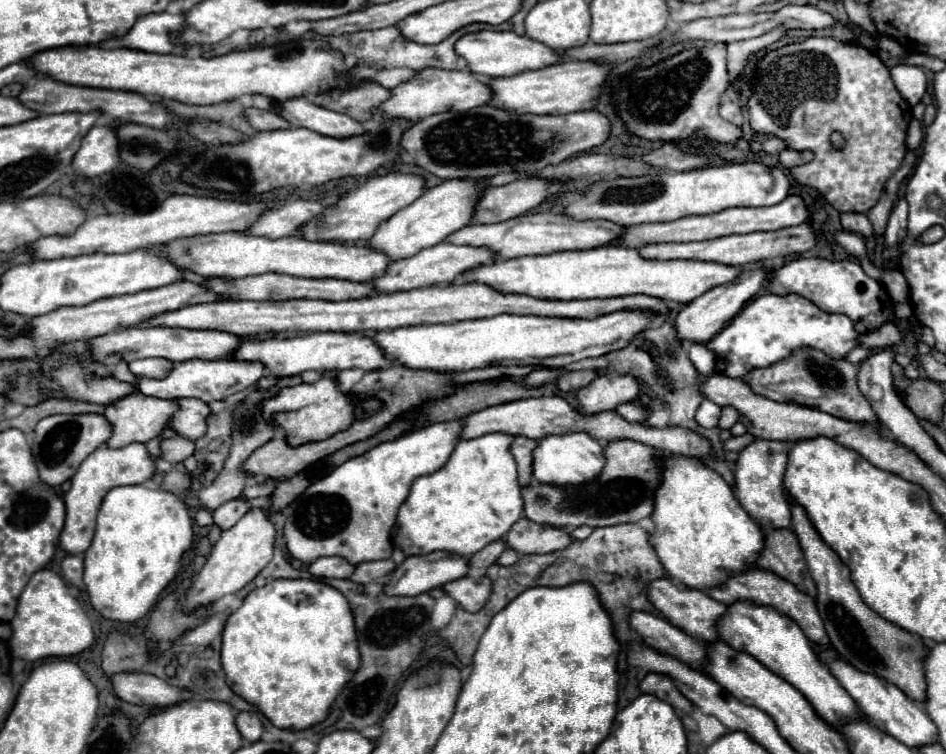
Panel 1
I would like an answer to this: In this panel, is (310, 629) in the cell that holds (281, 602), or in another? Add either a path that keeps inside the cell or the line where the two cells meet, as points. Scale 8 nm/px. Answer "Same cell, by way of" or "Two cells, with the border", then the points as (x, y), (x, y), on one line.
Same cell, by way of (297, 616), (316, 620)

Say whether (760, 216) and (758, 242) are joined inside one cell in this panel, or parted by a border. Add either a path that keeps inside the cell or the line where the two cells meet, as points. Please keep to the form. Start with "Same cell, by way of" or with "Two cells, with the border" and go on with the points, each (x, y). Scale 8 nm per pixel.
Two cells, with the border (679, 243), (706, 241), (726, 237), (727, 235), (776, 231), (777, 229), (794, 227), (795, 225), (807, 222)

